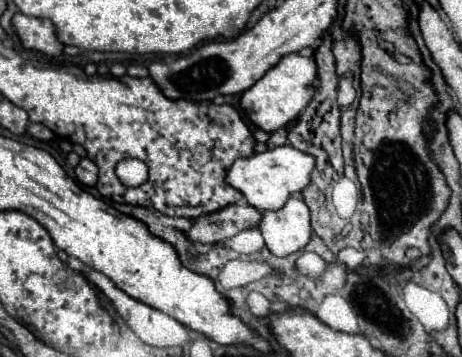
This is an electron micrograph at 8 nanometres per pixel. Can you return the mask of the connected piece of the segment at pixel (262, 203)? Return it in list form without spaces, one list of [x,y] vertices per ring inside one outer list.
[[[286,144],[274,150],[266,150],[262,154],[254,154],[252,158],[238,158],[232,164],[226,180],[230,186],[240,190],[246,196],[246,200],[252,206],[256,206],[260,212],[280,210],[292,194],[302,192],[310,184],[310,174],[314,168],[316,168],[316,158],[312,154],[306,154]]]

